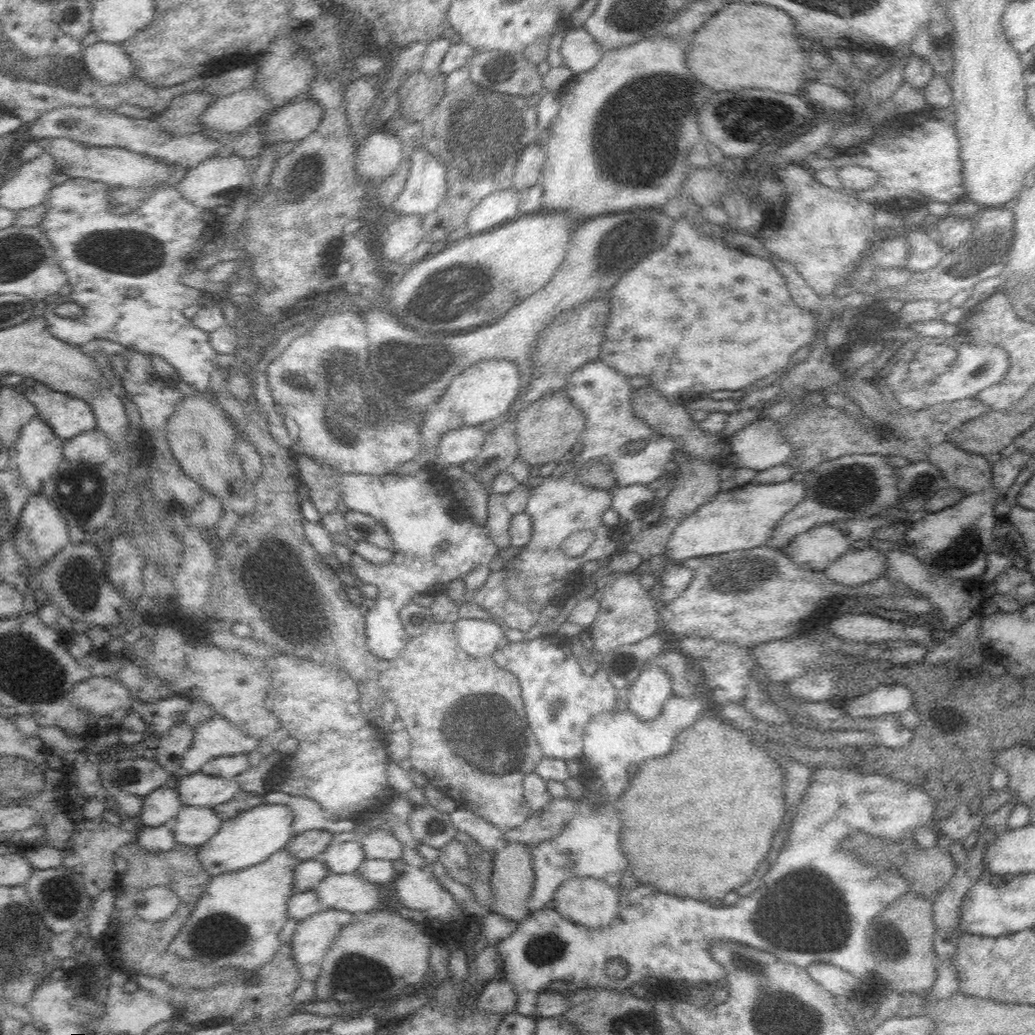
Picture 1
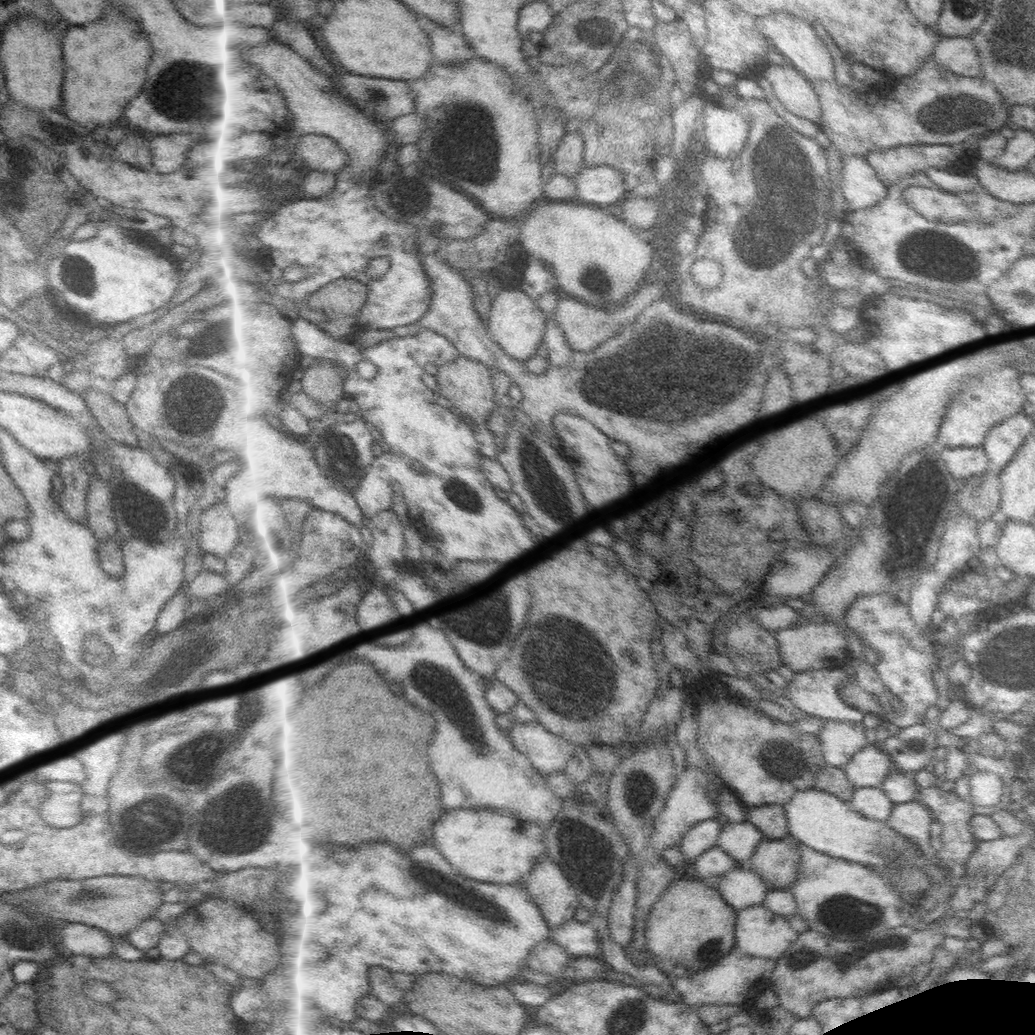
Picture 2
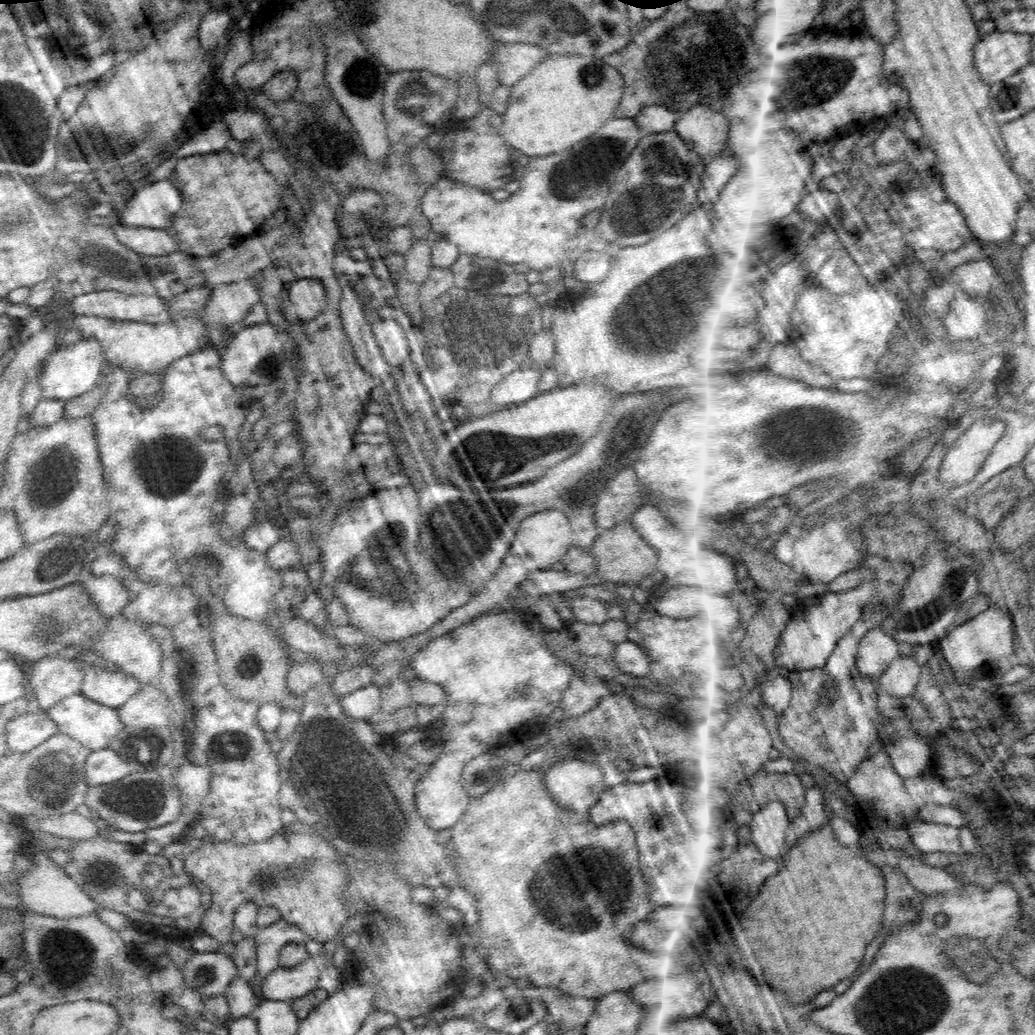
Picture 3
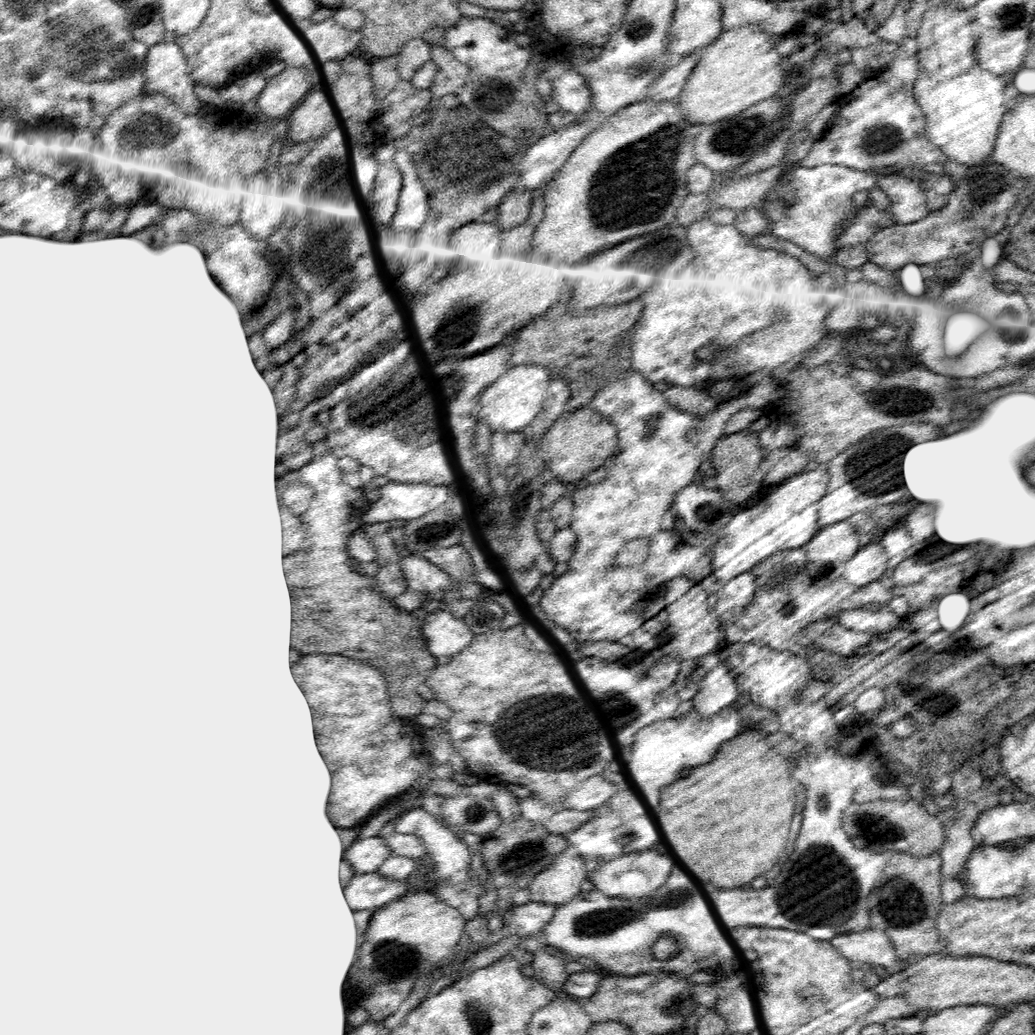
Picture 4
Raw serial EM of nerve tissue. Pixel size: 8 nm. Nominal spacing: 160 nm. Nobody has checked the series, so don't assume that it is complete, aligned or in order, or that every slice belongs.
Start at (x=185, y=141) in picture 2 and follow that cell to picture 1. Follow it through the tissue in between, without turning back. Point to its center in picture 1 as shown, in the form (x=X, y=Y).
(x=925, y=253)

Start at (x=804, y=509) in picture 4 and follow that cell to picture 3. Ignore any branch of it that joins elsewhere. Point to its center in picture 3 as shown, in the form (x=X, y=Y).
(x=815, y=627)

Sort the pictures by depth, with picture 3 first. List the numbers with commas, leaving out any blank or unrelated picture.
3, 1, 4, 2

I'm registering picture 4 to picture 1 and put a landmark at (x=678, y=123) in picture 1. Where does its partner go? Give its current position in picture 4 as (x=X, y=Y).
(x=685, y=161)

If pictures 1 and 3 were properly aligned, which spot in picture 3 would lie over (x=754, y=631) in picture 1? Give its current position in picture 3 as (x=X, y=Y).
(x=845, y=752)

